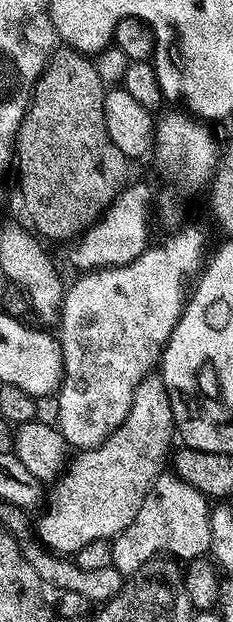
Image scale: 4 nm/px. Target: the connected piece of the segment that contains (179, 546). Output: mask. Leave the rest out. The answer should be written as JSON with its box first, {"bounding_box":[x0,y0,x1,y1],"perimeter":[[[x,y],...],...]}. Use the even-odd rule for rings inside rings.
{"bounding_box":[112,473,212,577],"perimeter":[[[172,473],[158,475],[156,481],[151,485],[139,513],[135,513],[135,521],[131,521],[131,525],[127,525],[123,534],[112,540],[112,565],[117,567],[125,577],[132,577],[144,563],[150,563],[151,560],[161,556],[174,555],[175,558],[181,559],[180,561],[202,558],[212,545],[210,512],[210,500],[206,496],[200,495],[194,487],[187,485]]]}

